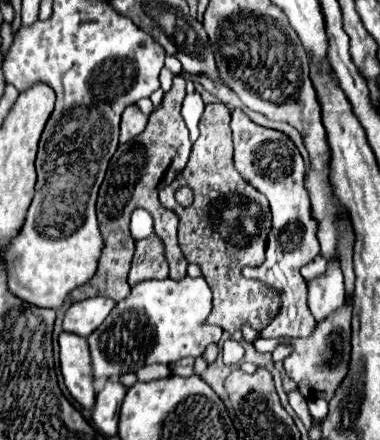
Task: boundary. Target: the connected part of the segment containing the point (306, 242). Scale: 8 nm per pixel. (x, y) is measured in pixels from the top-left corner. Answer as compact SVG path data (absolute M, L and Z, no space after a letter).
M232 109L230 127L234 135L234 167L252 187L266 195L272 211L272 229L268 233L266 261L260 267L248 267L242 271L244 277L264 281L280 295L280 311L262 331L262 337L308 335L312 333L312 325L316 325L316 321L306 303L306 279L300 275L300 267L312 261L316 253L320 253L320 241L316 235L318 221L312 215L310 195L304 187L306 171L302 155L288 135L276 129L256 125L242 113L242 109Z

